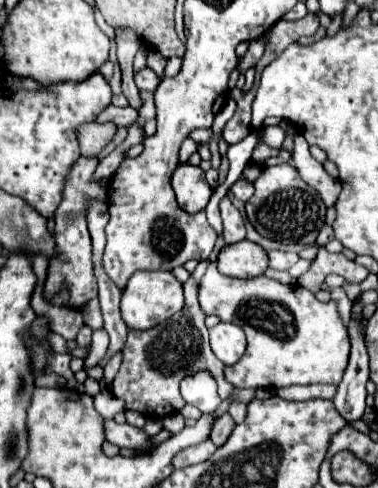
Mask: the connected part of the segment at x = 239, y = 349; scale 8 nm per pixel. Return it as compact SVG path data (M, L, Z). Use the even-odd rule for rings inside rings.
M219 322L209 330L209 334L211 334L211 350L223 364L227 366L235 364L243 356L247 348L247 340L245 340L245 332L237 324Z

